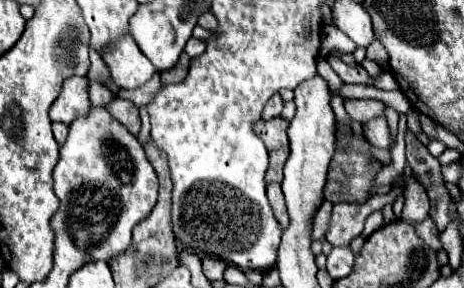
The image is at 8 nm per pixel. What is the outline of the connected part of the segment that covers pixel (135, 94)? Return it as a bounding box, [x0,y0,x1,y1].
[117,73,161,109]

